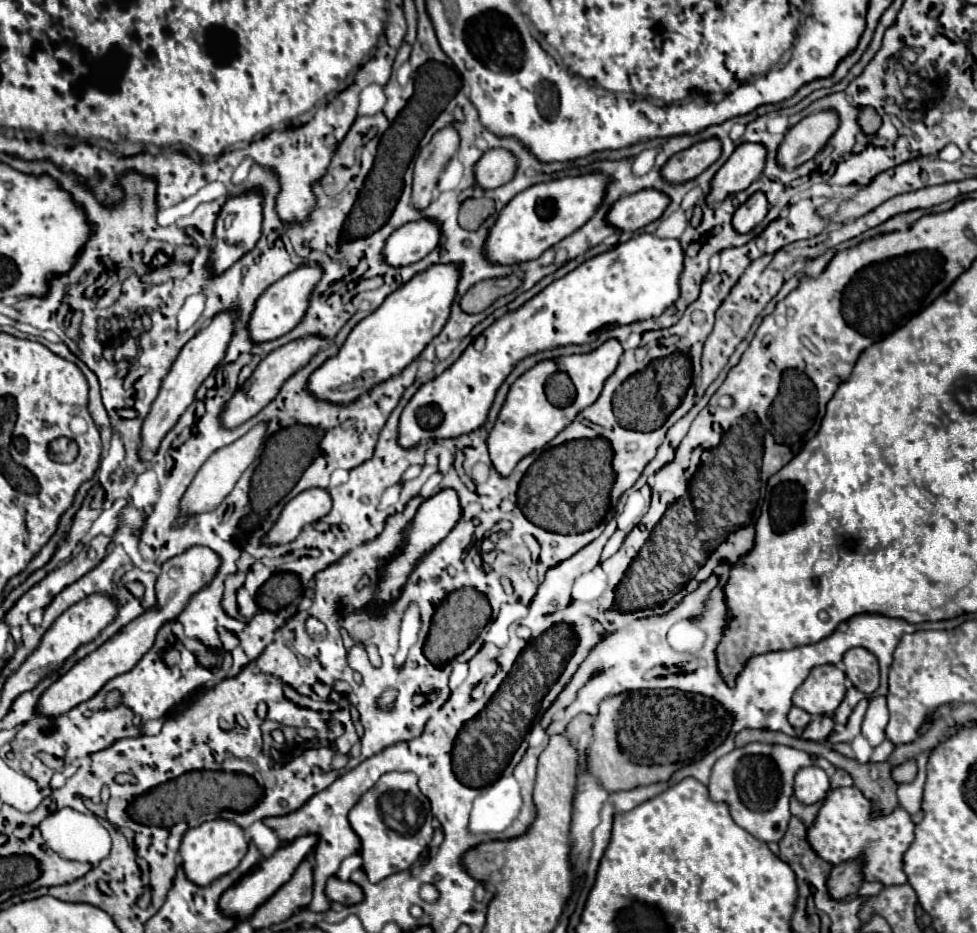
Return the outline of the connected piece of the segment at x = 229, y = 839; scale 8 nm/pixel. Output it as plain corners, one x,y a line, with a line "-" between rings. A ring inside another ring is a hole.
213,819
185,833
181,841
181,865
187,873
187,879
203,887
209,885
213,879
233,871
247,851
249,851
249,843
245,839
245,829
241,829
237,823
227,819

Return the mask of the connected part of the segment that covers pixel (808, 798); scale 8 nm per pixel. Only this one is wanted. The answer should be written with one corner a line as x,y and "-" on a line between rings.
809,765
803,767
797,775
795,775
795,797
803,803
817,803
823,801
827,791
829,791
829,777
827,773
817,767
817,765

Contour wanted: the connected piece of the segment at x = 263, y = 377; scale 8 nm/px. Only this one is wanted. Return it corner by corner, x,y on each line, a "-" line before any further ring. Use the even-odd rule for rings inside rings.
309,335
309,337
303,337
303,339
295,339
275,351
271,351
257,367
255,371
251,373
251,377
235,391
235,395
227,401
221,417
219,417
219,423
225,427
225,429
235,429
239,427
241,423
245,423
247,419
251,419
255,413
259,413
281,389
281,385
297,371
301,369
303,365
309,363
309,359
319,351
321,345
325,345
327,341
317,337
317,335

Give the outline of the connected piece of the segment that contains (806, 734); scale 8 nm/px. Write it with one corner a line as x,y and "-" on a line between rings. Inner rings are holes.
825,717
821,721
811,721
805,731
803,731
803,739
809,739
809,741
825,741
833,731
833,719
831,717

